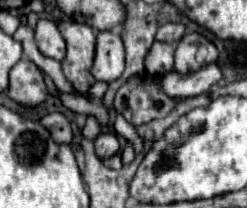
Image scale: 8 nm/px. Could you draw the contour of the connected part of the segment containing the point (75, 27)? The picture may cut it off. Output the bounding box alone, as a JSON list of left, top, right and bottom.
[58,20,96,100]

